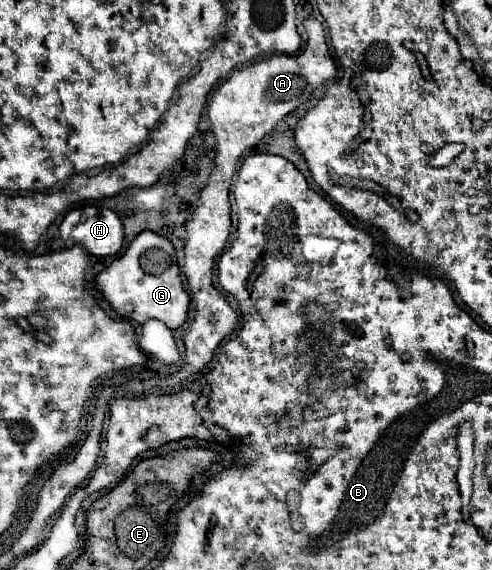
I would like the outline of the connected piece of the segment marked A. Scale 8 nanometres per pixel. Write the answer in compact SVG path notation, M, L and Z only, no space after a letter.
M308 18L304 22L306 32L308 32L308 42L302 54L298 56L284 56L284 54L276 54L270 58L264 58L256 64L250 64L246 68L236 70L230 80L226 80L208 100L208 118L212 124L212 134L216 138L216 160L214 160L214 170L208 178L208 184L200 190L200 202L192 214L192 218L186 222L186 246L184 246L184 274L188 280L188 290L194 298L196 304L196 316L194 322L190 324L190 330L184 336L184 370L188 374L194 374L198 370L202 370L214 356L214 350L220 346L220 342L232 334L234 324L236 324L236 312L230 308L230 304L226 302L226 298L212 286L212 266L214 266L214 258L224 250L232 222L230 222L230 180L236 172L236 162L238 158L248 150L254 148L268 132L274 130L274 126L292 110L296 110L298 106L302 106L304 102L308 102L312 98L312 94L316 92L318 86L322 86L326 80L332 80L336 76L336 66L334 60L330 58L328 46L326 46L326 32L322 28L322 24L316 18Z

